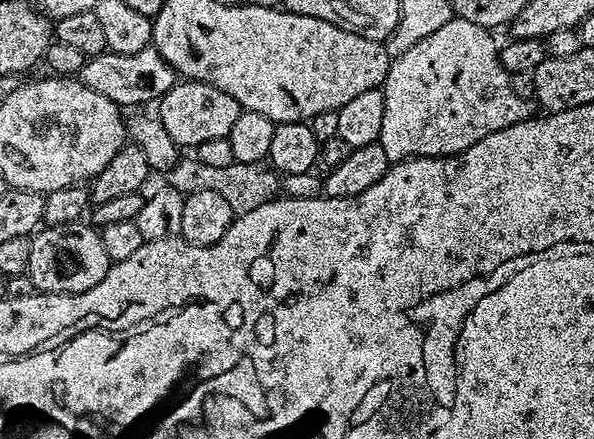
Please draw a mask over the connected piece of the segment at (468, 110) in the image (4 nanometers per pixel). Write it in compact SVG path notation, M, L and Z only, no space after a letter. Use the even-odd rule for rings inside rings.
M452 16L449 24L437 28L437 32L433 32L433 36L425 36L425 40L420 40L413 48L409 48L409 52L401 52L401 56L397 56L388 65L387 79L381 87L385 96L385 120L381 123L381 136L378 141L381 148L385 148L385 156L389 156L392 164L407 162L410 158L447 158L450 154L460 154L469 148L473 148L473 144L477 144L477 140L485 140L485 136L493 136L493 132L501 132L501 128L509 128L513 124L532 117L532 103L526 98L517 96L517 92L513 92L511 75L507 73L506 68L501 64L499 46L491 34L494 33L486 26L473 24L473 20Z

